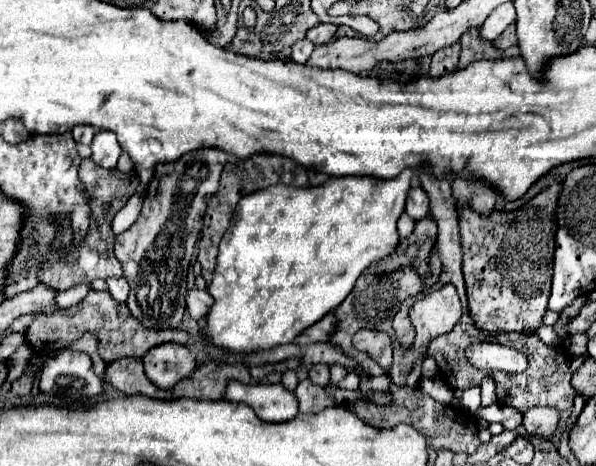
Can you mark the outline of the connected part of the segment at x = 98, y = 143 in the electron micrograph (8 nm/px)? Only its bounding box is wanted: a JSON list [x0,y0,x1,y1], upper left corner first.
[91,130,121,170]

